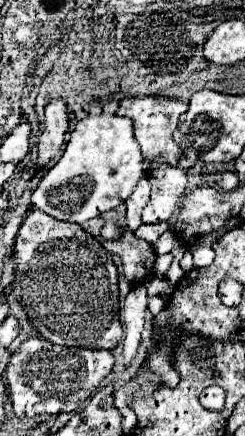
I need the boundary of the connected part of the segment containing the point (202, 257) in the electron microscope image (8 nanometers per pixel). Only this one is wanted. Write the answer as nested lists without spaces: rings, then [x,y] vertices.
[[[199,246],[199,248],[193,252],[193,262],[195,262],[197,268],[209,266],[209,264],[213,262],[213,258],[215,258],[215,252],[213,252],[211,246]]]

